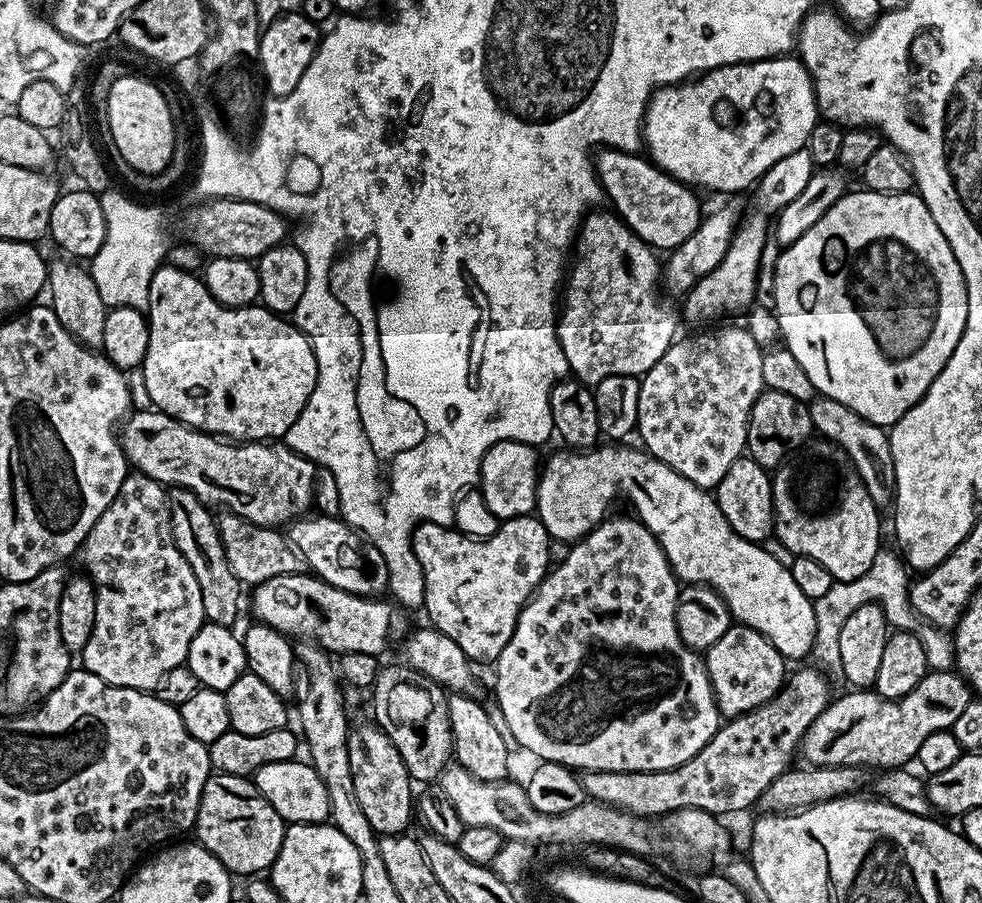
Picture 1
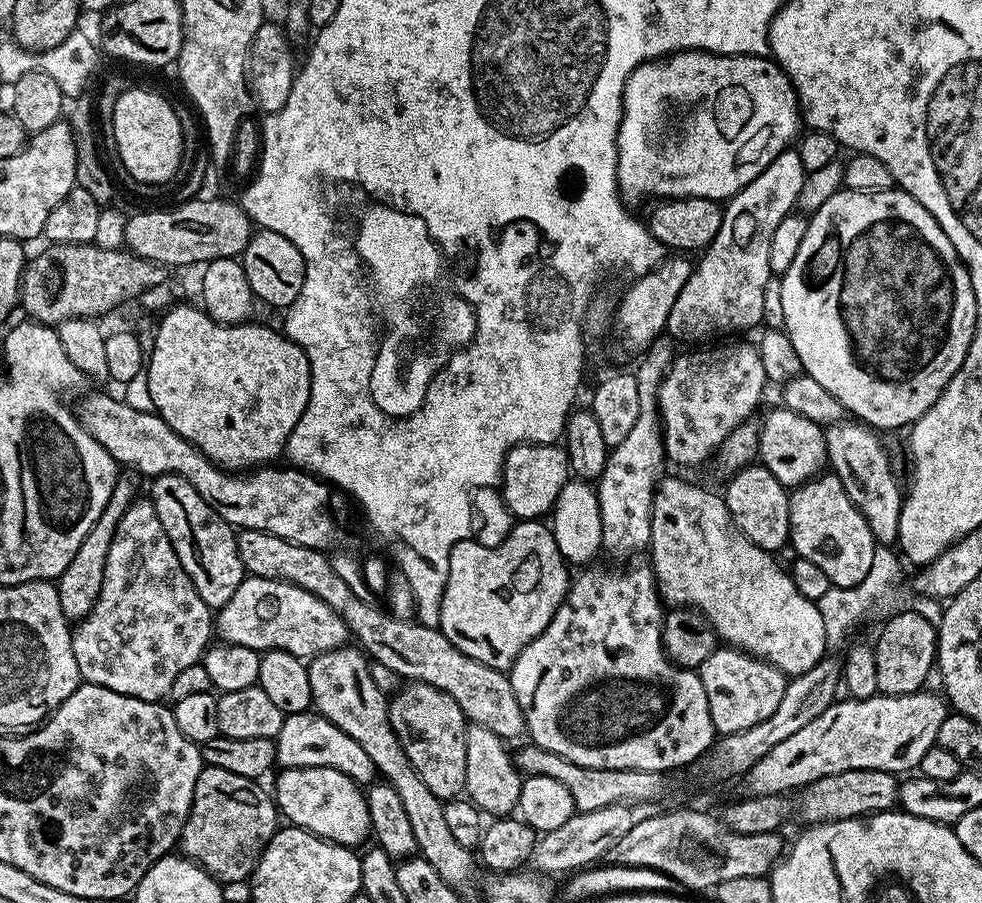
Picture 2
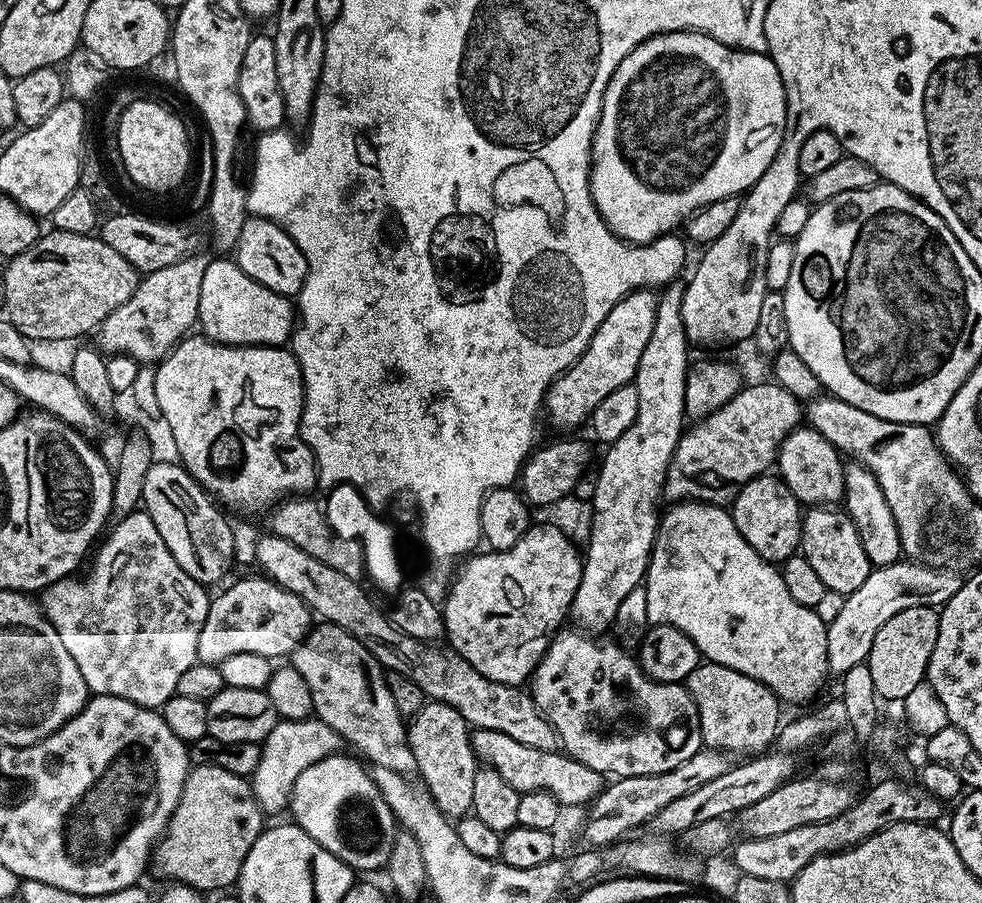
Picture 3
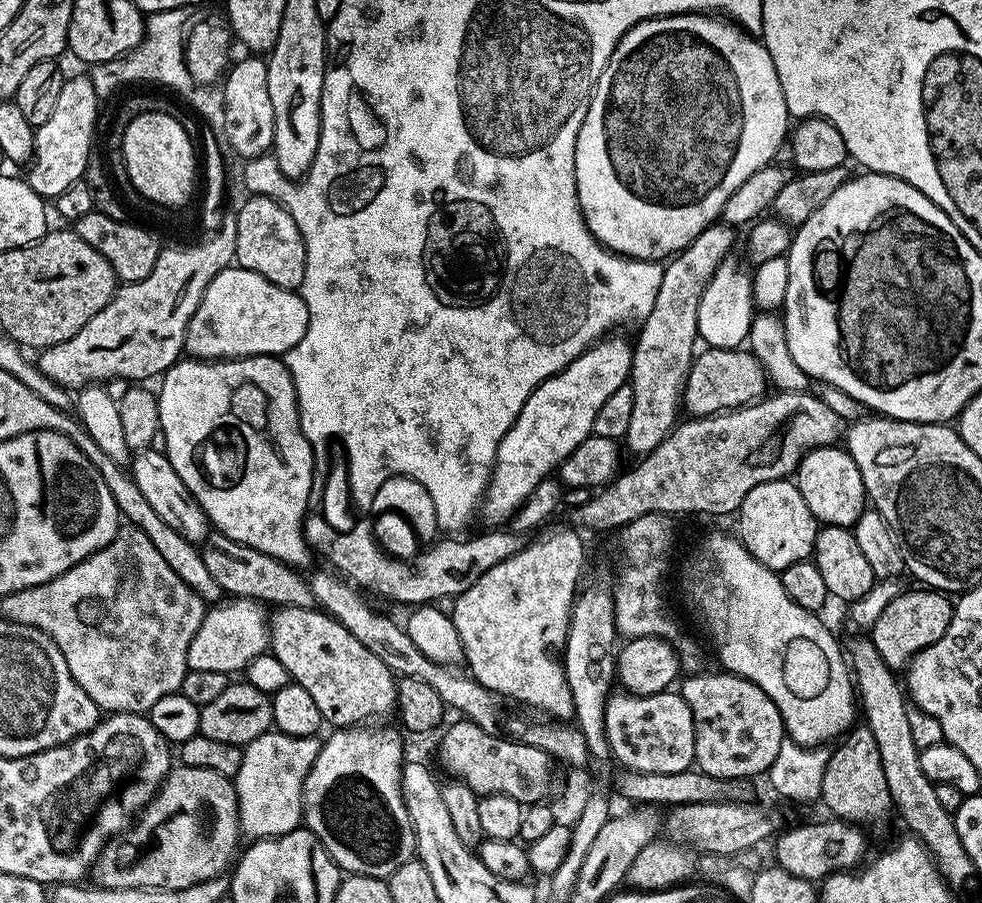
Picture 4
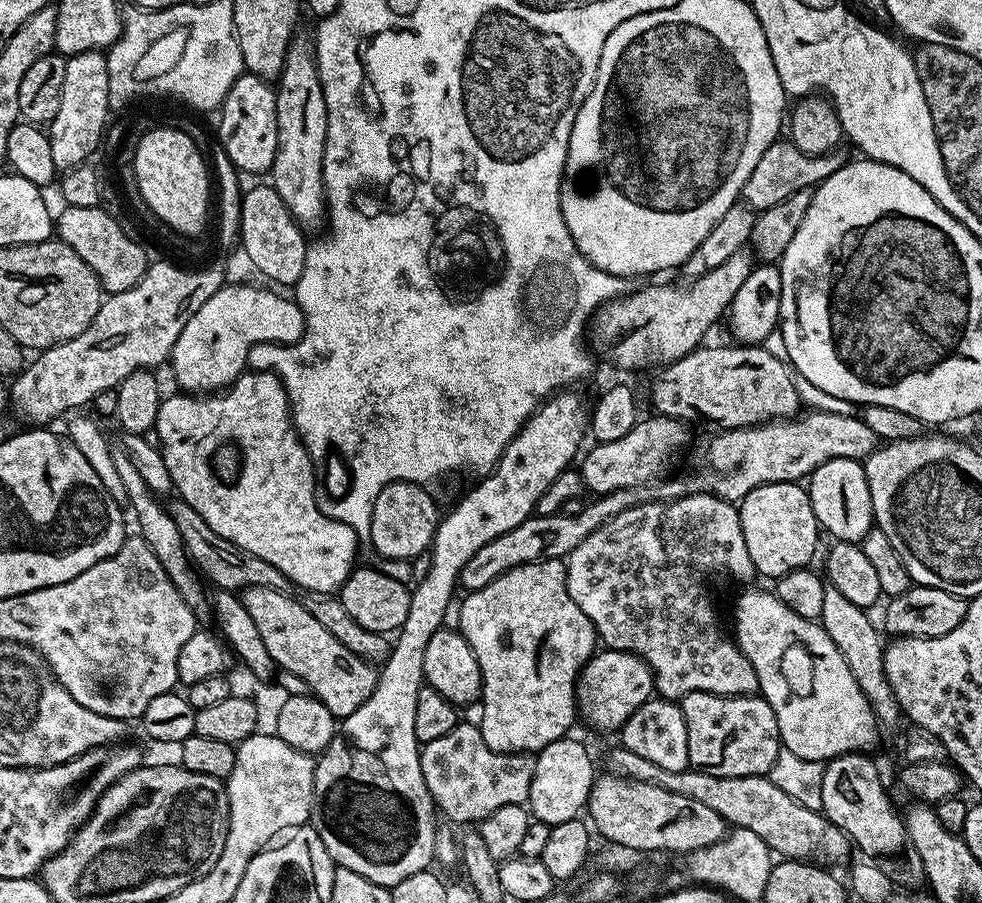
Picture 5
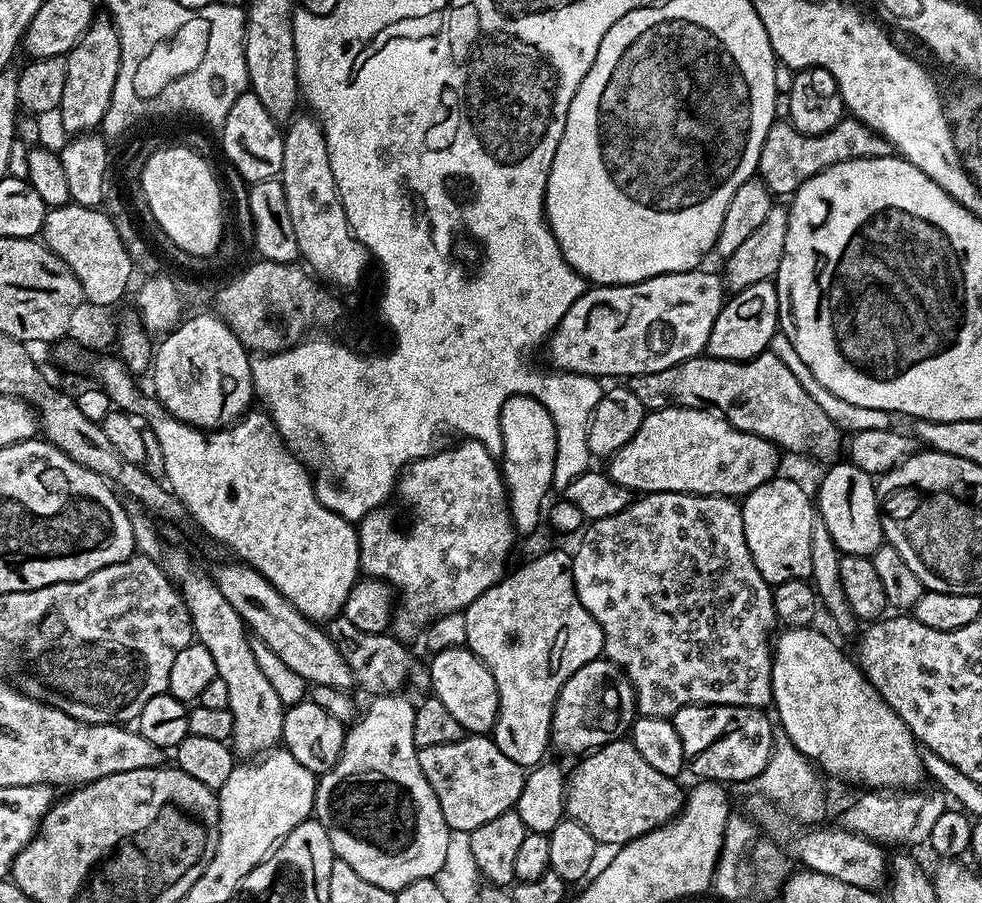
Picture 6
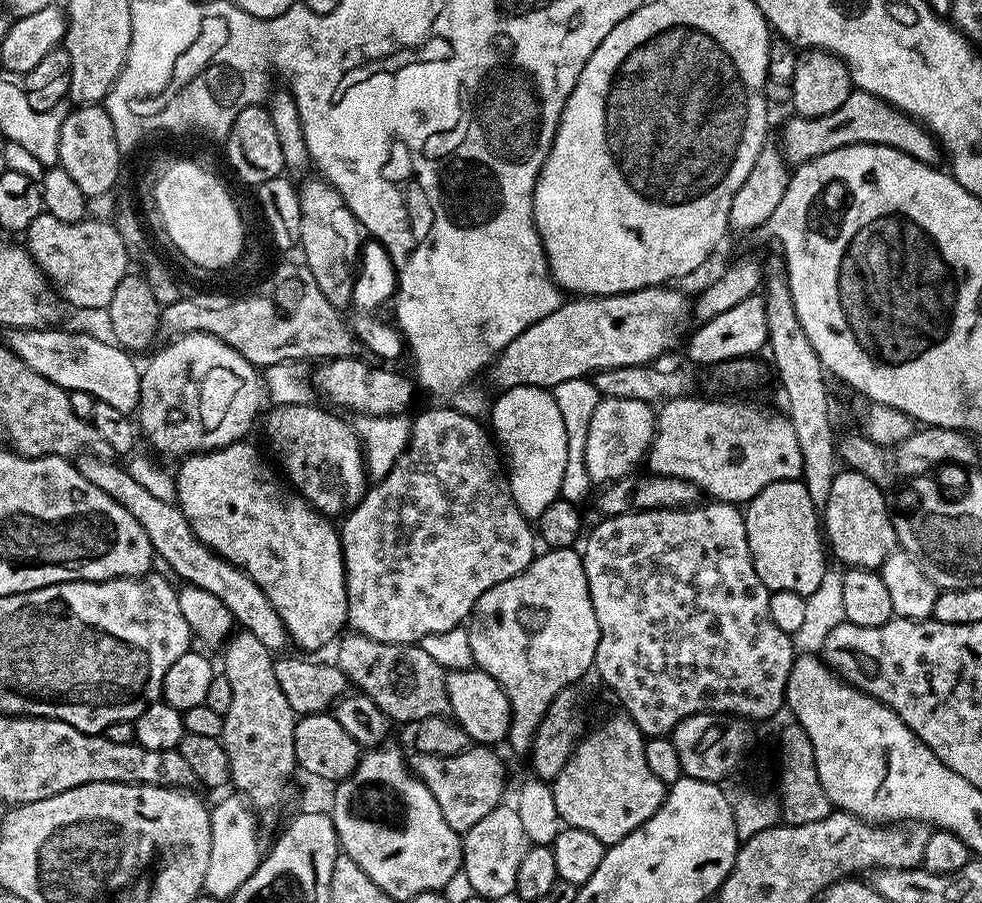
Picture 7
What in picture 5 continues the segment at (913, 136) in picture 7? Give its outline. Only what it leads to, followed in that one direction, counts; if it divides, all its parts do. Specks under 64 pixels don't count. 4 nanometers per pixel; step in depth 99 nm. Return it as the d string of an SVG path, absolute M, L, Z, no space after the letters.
M776 139L764 151L762 158L758 158L754 170L750 170L750 178L746 178L744 183L743 203L759 214L770 210L770 206L775 206L777 202L782 202L782 198L790 198L790 194L798 194L798 190L815 189L817 184L830 178L830 174L837 172L846 163L846 156L842 153L843 151L837 150L821 156L811 156L802 154L802 150L798 150L798 146L794 146L791 139Z

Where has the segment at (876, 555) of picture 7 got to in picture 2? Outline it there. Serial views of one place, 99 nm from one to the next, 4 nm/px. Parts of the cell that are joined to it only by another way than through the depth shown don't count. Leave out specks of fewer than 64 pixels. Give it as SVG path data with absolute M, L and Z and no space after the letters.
M777 406L765 420L762 420L760 430L760 454L759 463L778 478L783 488L793 489L807 480L821 475L828 458L826 442L824 441L824 428L821 425L810 422L802 414L794 414L794 410Z

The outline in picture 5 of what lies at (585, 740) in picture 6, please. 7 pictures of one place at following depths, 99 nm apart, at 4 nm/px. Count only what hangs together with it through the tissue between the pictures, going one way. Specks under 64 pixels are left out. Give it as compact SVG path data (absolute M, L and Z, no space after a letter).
M604 648L593 654L580 670L576 682L576 706L581 721L585 720L596 732L619 733L624 723L631 718L647 700L653 699L656 683L652 677L652 671L641 656L635 656L622 650Z

